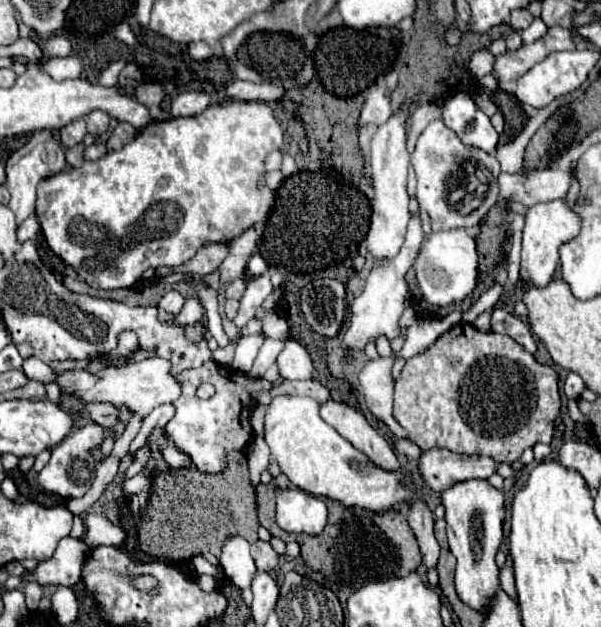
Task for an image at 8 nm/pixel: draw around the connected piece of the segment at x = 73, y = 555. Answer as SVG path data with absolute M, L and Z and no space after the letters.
M62 538L52 558L38 562L36 568L26 570L22 582L40 582L42 586L68 586L80 580L82 562L86 558L86 550L90 550L82 540L76 538Z

